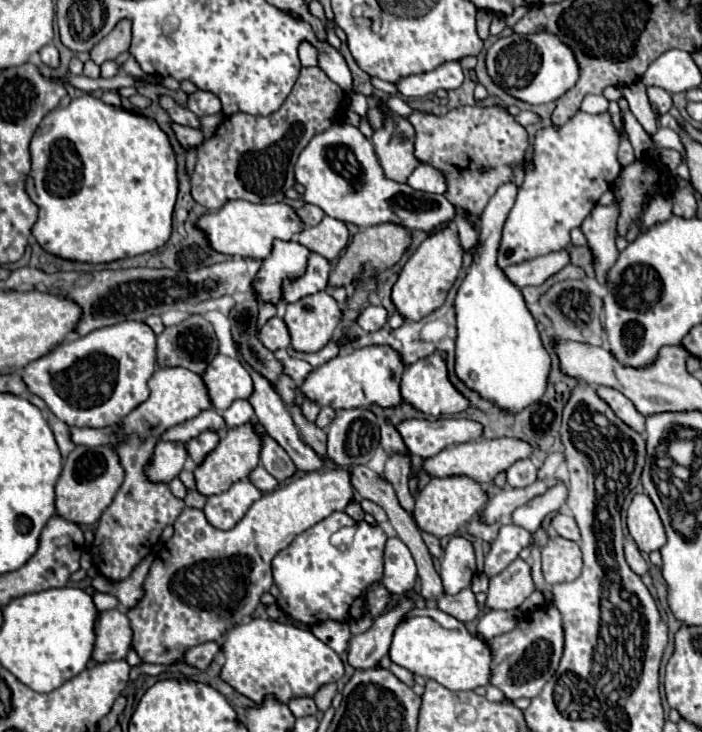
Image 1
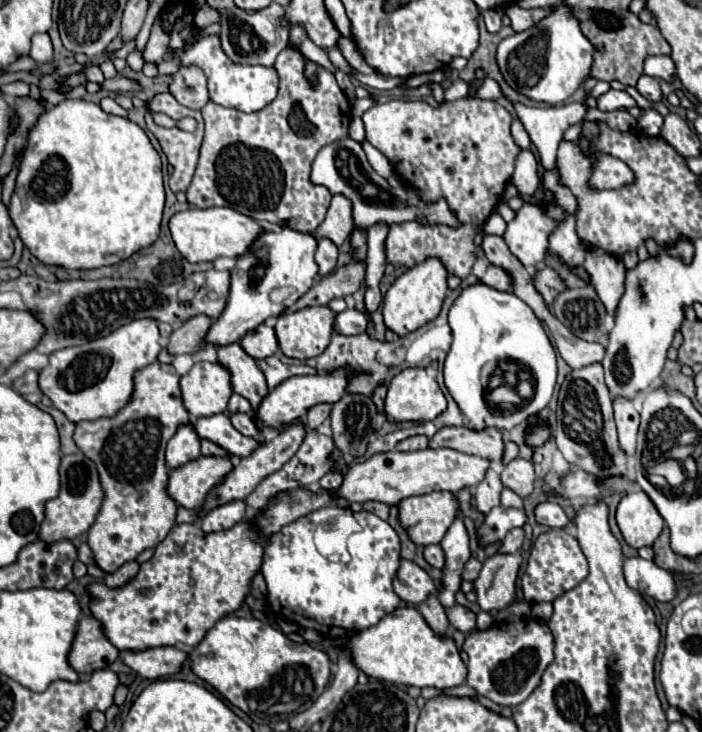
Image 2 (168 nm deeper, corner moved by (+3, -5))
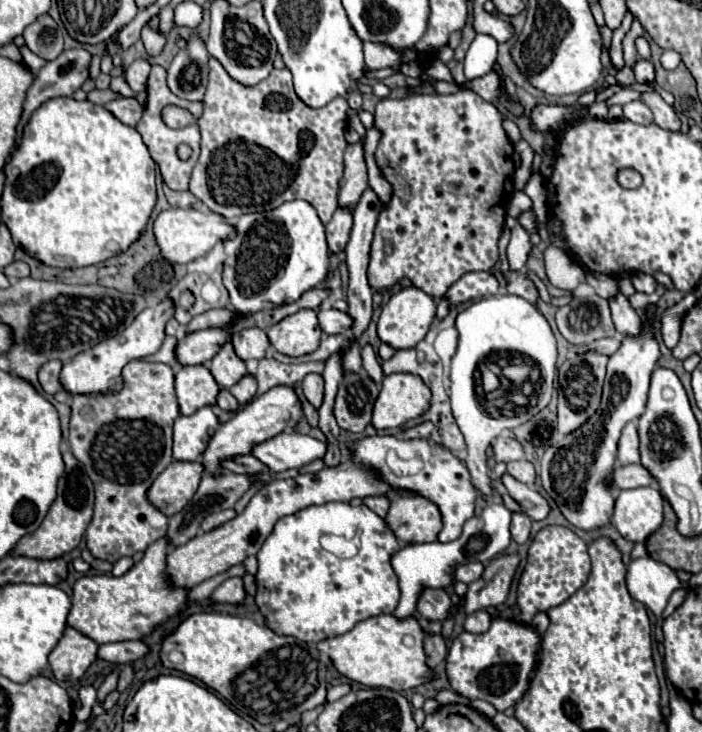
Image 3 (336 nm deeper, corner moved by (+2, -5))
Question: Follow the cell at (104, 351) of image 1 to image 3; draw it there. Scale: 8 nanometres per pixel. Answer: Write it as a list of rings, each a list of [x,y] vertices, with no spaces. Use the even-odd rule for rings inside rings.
[[[169,299],[147,307],[141,311],[135,321],[121,333],[97,343],[93,349],[87,349],[85,353],[79,353],[71,361],[63,363],[63,369],[59,373],[59,383],[63,389],[71,395],[105,395],[105,393],[119,393],[123,389],[123,367],[133,359],[143,359],[147,355],[153,355],[159,351],[163,339],[165,339],[165,323],[173,317],[173,303]]]

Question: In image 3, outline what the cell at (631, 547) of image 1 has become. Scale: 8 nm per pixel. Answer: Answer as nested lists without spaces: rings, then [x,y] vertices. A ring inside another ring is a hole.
[[[649,555],[633,559],[627,567],[627,589],[629,593],[645,603],[657,617],[661,617],[673,591],[683,587],[677,573],[665,563],[653,561]]]

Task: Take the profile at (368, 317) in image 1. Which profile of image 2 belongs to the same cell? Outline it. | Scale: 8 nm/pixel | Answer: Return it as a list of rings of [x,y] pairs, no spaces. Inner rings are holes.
[[[346,309],[334,317],[334,329],[342,335],[366,333],[366,325],[368,325],[366,313],[360,313],[356,309]]]

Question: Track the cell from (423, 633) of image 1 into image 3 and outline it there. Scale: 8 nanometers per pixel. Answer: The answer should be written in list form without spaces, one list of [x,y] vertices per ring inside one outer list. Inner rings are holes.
[[[393,615],[369,617],[357,623],[349,633],[319,641],[317,649],[331,657],[341,675],[367,687],[405,691],[433,679],[433,669],[427,665],[423,651],[423,629],[415,617],[405,617],[405,621],[397,621]]]

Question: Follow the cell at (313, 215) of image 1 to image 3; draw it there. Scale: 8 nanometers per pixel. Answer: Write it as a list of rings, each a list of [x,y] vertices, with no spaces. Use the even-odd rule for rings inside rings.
[[[211,57],[203,115],[199,117],[201,155],[189,191],[227,219],[303,199],[317,209],[321,223],[329,223],[337,209],[337,191],[343,177],[347,109],[343,97],[335,97],[321,109],[309,109],[297,97],[293,75],[285,67],[273,69],[261,85],[245,87],[233,81],[221,69],[221,63]],[[269,105],[275,105],[275,109],[269,109]]]

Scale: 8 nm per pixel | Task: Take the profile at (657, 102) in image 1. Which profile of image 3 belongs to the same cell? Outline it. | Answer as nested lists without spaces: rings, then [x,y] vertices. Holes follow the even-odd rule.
[[[637,61],[635,67],[633,67],[633,71],[635,71],[635,79],[637,79],[637,83],[647,85],[647,83],[655,81],[655,71],[653,71],[651,61]]]

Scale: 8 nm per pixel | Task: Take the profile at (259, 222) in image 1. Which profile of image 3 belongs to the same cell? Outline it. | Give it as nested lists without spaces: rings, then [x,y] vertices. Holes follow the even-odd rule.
[[[171,207],[167,211],[161,211],[159,217],[155,219],[153,231],[161,247],[161,255],[171,263],[191,263],[193,259],[199,259],[205,253],[209,253],[215,243],[233,237],[233,225],[225,221],[225,217],[213,211],[197,211],[181,207]]]

